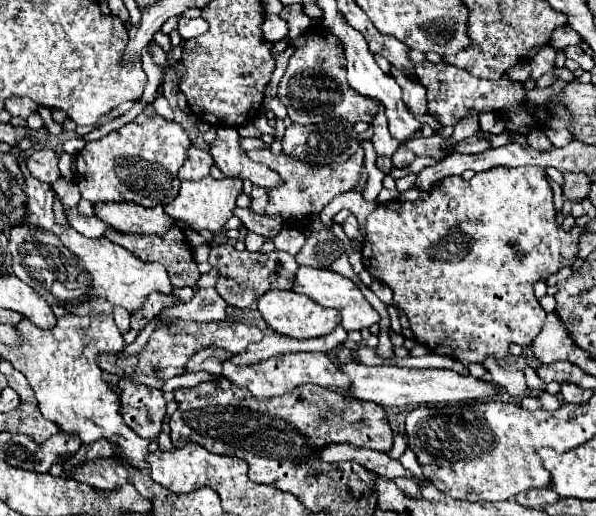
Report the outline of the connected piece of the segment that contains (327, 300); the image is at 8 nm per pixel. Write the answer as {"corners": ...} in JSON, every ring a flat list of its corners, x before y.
{"corners":[[300,267,298,273,296,273,296,283,294,283,292,291,314,299,322,307,334,307,334,309,338,309,340,317,342,317,340,325,346,331,362,331,362,329,368,329,372,325,380,323,378,311,368,303,368,299,360,291,360,287,352,279,342,277,342,275,334,273,334,271,320,271,320,269,314,269,314,267]]}

